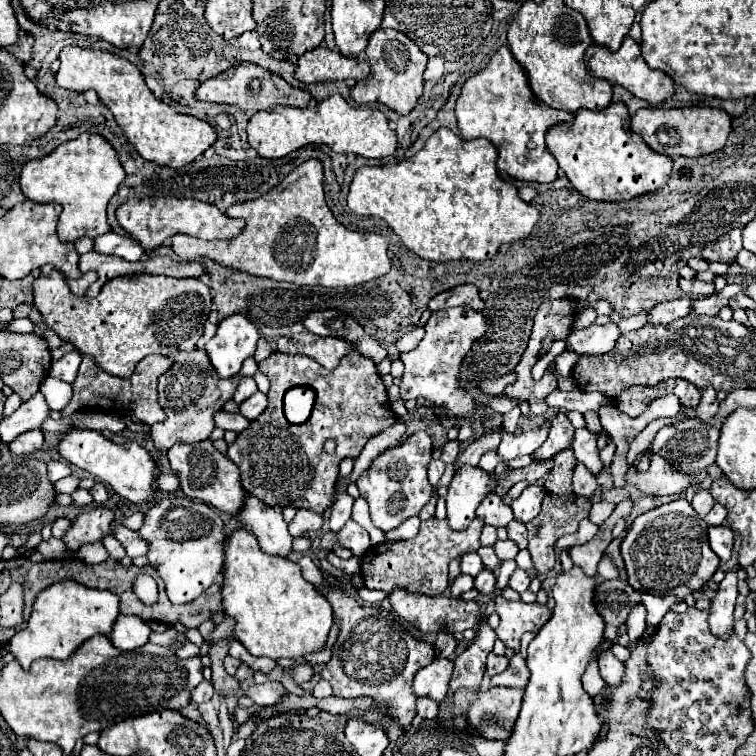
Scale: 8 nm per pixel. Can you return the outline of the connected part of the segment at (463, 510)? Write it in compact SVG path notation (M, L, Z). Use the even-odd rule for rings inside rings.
M463 466L455 472L447 492L447 524L451 530L463 530L475 518L475 510L495 488L491 474L475 466Z

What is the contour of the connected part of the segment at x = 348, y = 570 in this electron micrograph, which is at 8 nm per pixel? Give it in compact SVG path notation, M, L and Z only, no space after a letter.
M329 552L327 554L327 560L337 568L337 570L341 570L341 572L345 572L345 574L359 574L359 566L361 566L361 560L359 558L349 558L349 560L341 560L341 558L337 558L333 552Z

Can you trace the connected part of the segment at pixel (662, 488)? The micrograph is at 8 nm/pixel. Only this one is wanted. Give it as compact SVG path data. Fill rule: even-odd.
M657 454L651 458L651 466L647 472L627 470L625 480L647 496L673 496L683 494L689 486L693 486L695 490L699 488L697 480L677 472L673 466L669 466L669 462L665 462Z

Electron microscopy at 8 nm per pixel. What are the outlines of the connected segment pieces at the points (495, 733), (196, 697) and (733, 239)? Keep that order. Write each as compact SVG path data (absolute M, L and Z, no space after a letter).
M461 688L441 704L451 708L453 712L441 712L441 716L449 718L449 716L455 716L457 712L465 712L469 716L469 728L475 734L487 740L507 740L519 716L521 700L523 700L523 690L517 690L517 688L491 688L489 692L471 692L469 688Z
M201 682L193 692L191 692L191 700L195 702L195 704L201 704L201 702L207 702L207 700L211 700L211 696L213 696L213 686L211 686L211 682Z
M735 228L731 232L725 234L725 238L719 238L711 244L707 244L701 252L701 256L707 260L707 262L735 262L735 256L737 252L741 250L741 230Z

